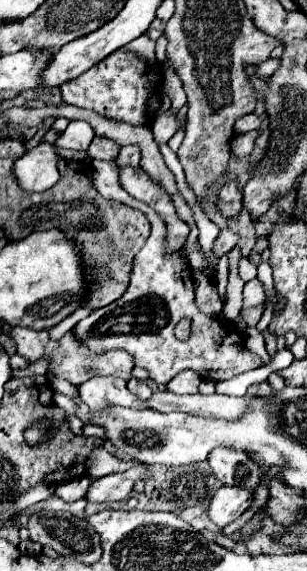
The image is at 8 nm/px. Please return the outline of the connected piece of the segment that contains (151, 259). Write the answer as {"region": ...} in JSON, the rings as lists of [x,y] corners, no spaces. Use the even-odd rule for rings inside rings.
{"region":[[[91,161],[91,165],[93,165],[95,189],[105,199],[113,199],[143,211],[151,223],[151,235],[141,247],[141,251],[135,255],[127,293],[119,301],[103,309],[97,309],[89,317],[79,321],[73,329],[79,341],[83,341],[83,345],[87,345],[91,351],[99,353],[107,349],[125,349],[127,353],[133,355],[135,365],[145,367],[151,373],[151,379],[157,383],[169,383],[177,373],[185,369],[193,369],[195,373],[201,375],[201,379],[223,381],[261,367],[263,361],[259,359],[259,355],[255,355],[245,347],[245,333],[235,329],[233,321],[207,317],[205,313],[199,311],[193,295],[191,269],[187,267],[181,255],[167,257],[167,253],[163,253],[163,237],[165,237],[163,221],[159,221],[159,215],[147,203],[135,201],[119,185],[117,165],[111,165],[107,161]],[[181,319],[191,321],[191,335],[187,341],[179,341],[173,333],[175,325]]]}

